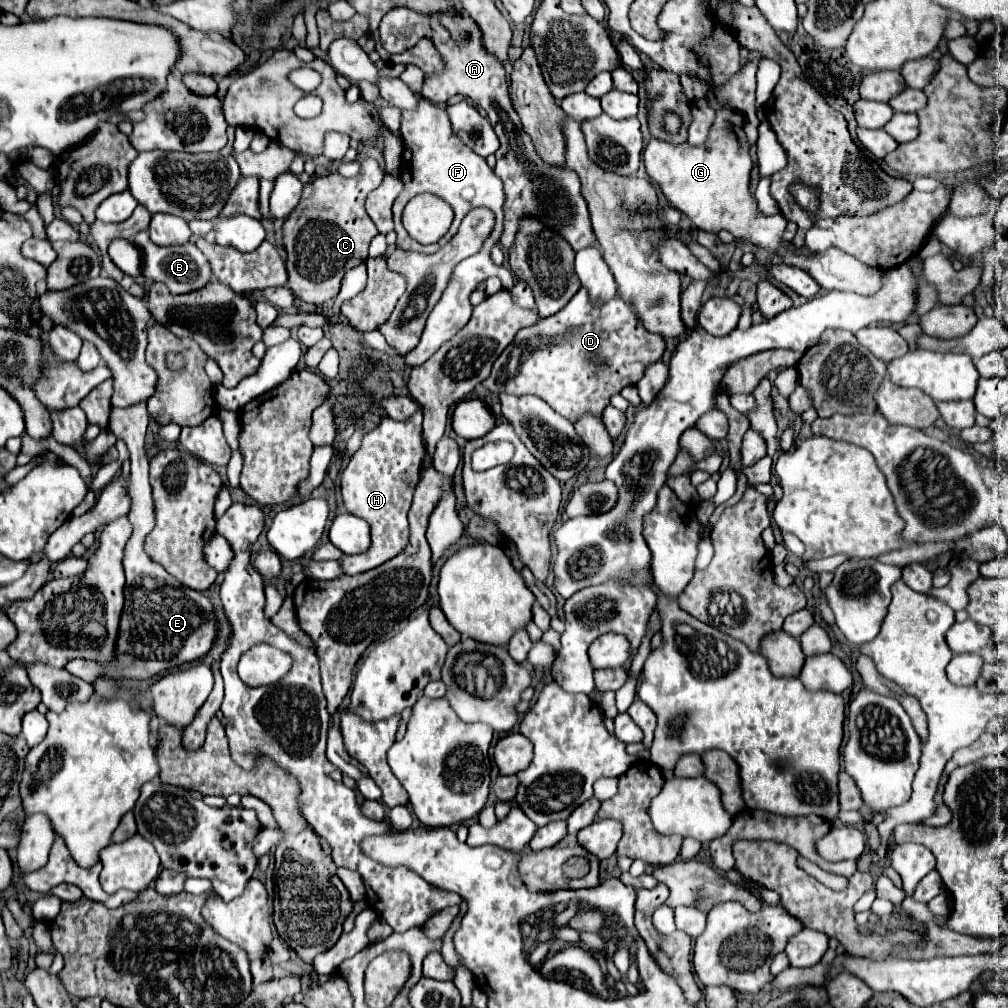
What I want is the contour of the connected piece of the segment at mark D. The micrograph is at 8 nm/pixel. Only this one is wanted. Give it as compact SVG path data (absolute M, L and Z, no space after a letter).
M584 287L568 301L564 309L560 309L556 315L550 315L546 319L538 319L532 327L520 329L516 339L504 349L500 359L496 359L494 369L490 377L484 381L486 389L492 393L516 393L516 395L536 395L544 399L548 405L552 405L560 415L570 419L572 423L586 411L594 415L602 415L604 407L610 403L610 397L614 393L620 393L626 385L634 385L640 381L640 375L644 375L644 369L662 359L662 353L666 349L664 337L648 333L644 323L640 323L636 309L616 293L612 301L604 303L602 307L592 305L588 299L588 291Z

